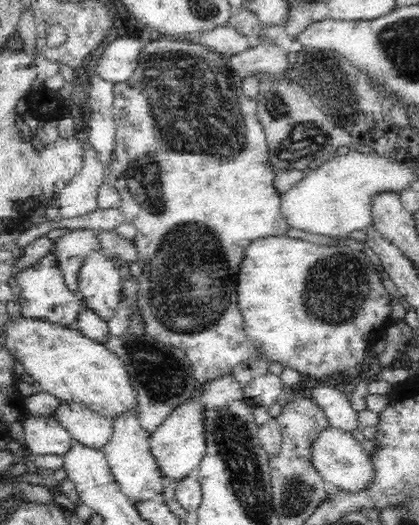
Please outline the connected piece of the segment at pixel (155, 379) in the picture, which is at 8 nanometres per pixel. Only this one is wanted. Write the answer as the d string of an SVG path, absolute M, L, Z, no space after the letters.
M133 332L110 336L104 344L107 349L123 359L124 366L128 369L129 377L137 390L137 400L139 400L137 418L147 433L152 434L173 409L184 399L198 392L199 383L193 377L192 365L186 353L173 344L163 343L149 334L137 335Z

